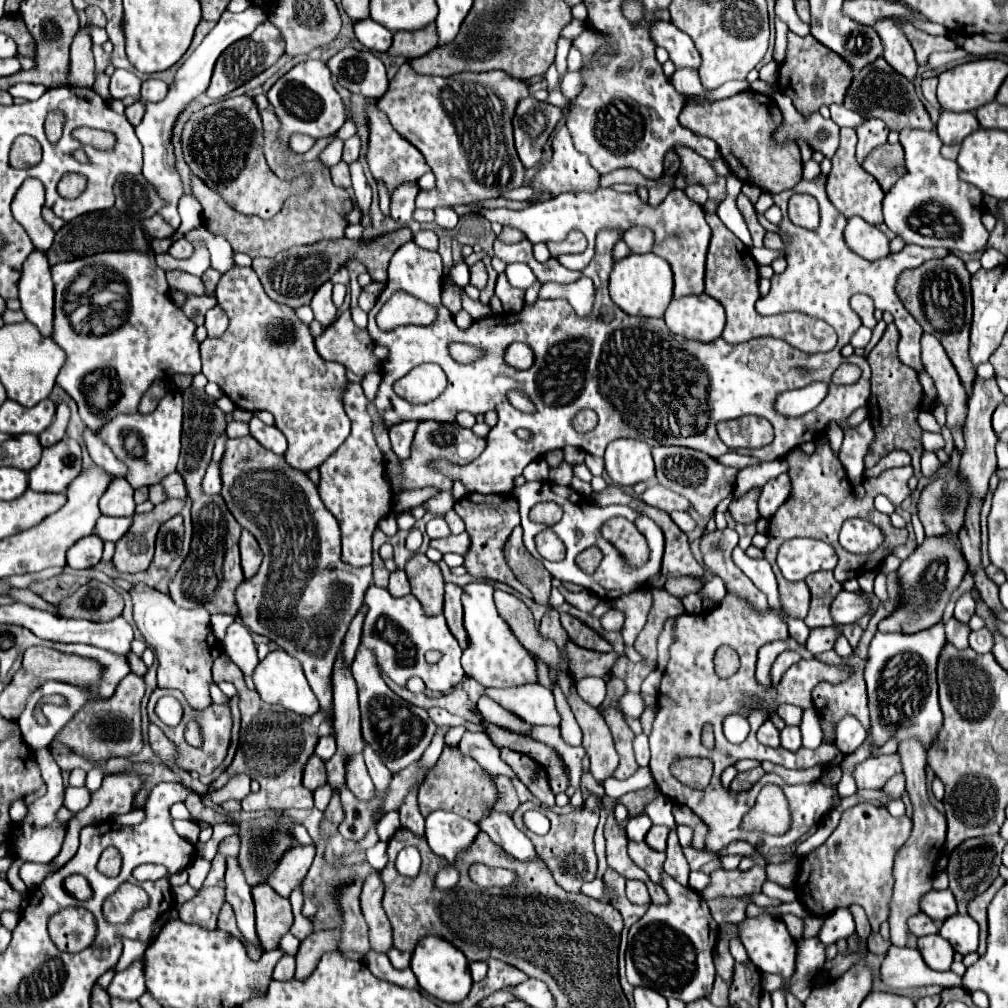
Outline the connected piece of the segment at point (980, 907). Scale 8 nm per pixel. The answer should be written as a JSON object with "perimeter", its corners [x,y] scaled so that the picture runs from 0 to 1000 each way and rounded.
{"perimeter":[[[991,869],[991,871],[983,877],[983,881],[981,881],[979,885],[967,889],[967,891],[961,895],[961,909],[967,911],[972,920],[971,938],[969,941],[969,945],[972,948],[977,945],[979,938],[979,899],[981,899],[981,895],[985,893],[987,885],[989,885],[995,877],[997,877],[997,875],[995,875],[995,871]]]}

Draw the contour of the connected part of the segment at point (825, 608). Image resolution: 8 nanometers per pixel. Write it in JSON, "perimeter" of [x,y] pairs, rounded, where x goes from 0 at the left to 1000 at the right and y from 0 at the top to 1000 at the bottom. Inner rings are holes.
{"perimeter":[[[824,565],[809,567],[799,573],[803,585],[805,585],[805,603],[799,613],[799,619],[803,623],[813,623],[813,621],[826,621],[824,609],[822,609],[822,599],[824,595],[834,587],[834,579],[826,573]]]}

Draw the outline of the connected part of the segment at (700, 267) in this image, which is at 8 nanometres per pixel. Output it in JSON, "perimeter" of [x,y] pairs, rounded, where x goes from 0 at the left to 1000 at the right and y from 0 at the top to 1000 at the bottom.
{"perimeter":[[[594,187],[592,190],[561,190],[551,194],[545,200],[535,200],[527,202],[521,208],[509,210],[501,206],[491,206],[491,208],[475,208],[471,212],[477,212],[479,216],[495,222],[505,222],[509,226],[515,226],[521,230],[523,238],[527,240],[555,240],[563,236],[563,230],[574,228],[580,232],[584,244],[576,252],[559,252],[553,254],[553,258],[564,266],[564,268],[578,268],[590,254],[590,232],[596,226],[614,226],[622,228],[626,224],[642,224],[650,230],[650,246],[648,250],[656,256],[660,256],[670,272],[670,296],[678,296],[684,292],[695,292],[697,290],[697,270],[699,270],[699,252],[705,236],[705,226],[699,220],[699,208],[697,204],[686,200],[678,188],[668,187],[662,196],[652,204],[638,202],[634,194],[628,192],[618,192],[610,190],[606,187]]]}

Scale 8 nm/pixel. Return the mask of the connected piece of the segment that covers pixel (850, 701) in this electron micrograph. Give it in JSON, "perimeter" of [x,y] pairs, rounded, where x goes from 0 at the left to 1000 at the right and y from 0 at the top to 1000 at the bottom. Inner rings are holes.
{"perimeter":[[[828,645],[816,647],[816,649],[813,649],[811,653],[813,653],[814,657],[818,657],[818,659],[824,659],[824,661],[840,659],[840,661],[846,661],[846,663],[848,663],[846,671],[844,671],[840,677],[836,677],[836,679],[813,677],[813,679],[807,683],[807,698],[809,698],[811,708],[813,708],[816,714],[824,716],[826,720],[830,720],[830,716],[832,716],[834,712],[838,712],[838,710],[848,710],[848,712],[856,718],[856,722],[858,722],[860,726],[864,726],[864,720],[862,720],[862,700],[860,700],[860,698],[862,698],[862,696],[860,696],[860,683],[858,683],[858,673],[856,673],[860,655],[852,653],[850,649],[844,649],[844,651],[840,651],[840,653],[834,653],[834,651],[830,651]]]}

